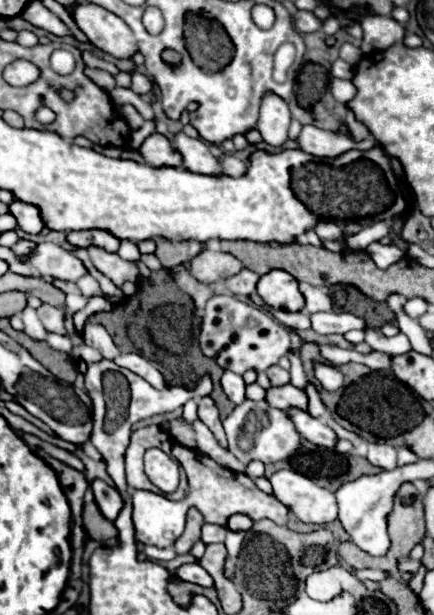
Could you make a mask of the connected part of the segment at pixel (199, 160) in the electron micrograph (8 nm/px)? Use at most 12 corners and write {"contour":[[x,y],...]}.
{"contour":[[176,134],[172,144],[182,166],[196,174],[222,174],[204,140]]}

